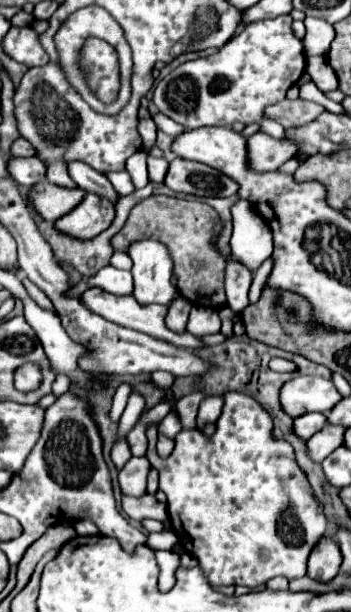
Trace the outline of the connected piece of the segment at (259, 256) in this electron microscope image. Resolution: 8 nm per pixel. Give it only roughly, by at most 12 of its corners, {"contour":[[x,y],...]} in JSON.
{"contour":[[248,200],[232,208],[232,256],[250,272],[272,256],[272,230]]}

